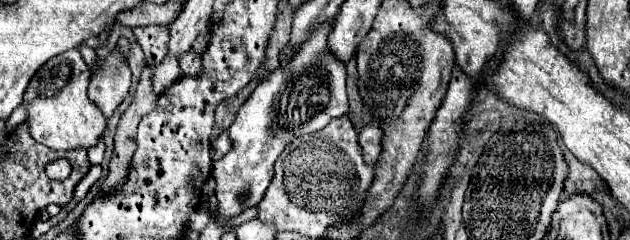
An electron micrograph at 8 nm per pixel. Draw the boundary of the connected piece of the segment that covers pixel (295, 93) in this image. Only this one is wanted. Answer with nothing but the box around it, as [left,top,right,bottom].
[211,20,347,220]

